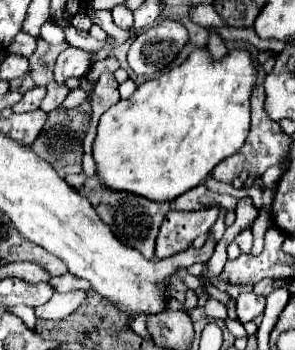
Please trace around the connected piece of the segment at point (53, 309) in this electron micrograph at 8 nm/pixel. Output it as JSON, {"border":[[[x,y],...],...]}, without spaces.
{"border":[[[72,291],[72,293],[54,293],[48,303],[34,309],[38,319],[64,319],[70,315],[70,311],[76,311],[82,301],[86,299],[84,291]]]}

